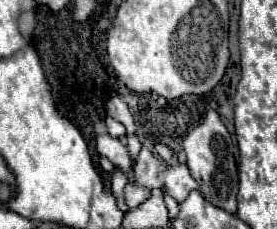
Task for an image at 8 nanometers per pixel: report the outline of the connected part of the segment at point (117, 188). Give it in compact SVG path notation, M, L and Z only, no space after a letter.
M113 168L113 172L111 172L111 191L117 198L117 206L124 213L128 212L123 195L125 184L127 184L127 174L123 170L119 170L119 168Z

